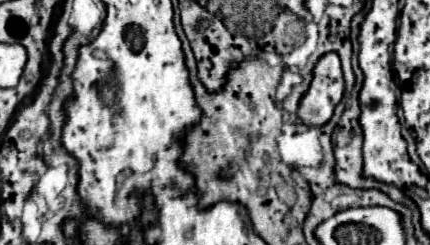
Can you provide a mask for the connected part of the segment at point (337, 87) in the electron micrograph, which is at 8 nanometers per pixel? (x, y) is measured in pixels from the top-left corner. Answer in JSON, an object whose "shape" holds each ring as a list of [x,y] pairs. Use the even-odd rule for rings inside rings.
{"shape":[[[329,52],[319,58],[319,62],[313,68],[313,80],[309,84],[309,90],[303,94],[299,102],[299,118],[307,126],[321,126],[325,124],[333,108],[343,96],[343,74],[341,74],[341,62],[335,52]]]}

